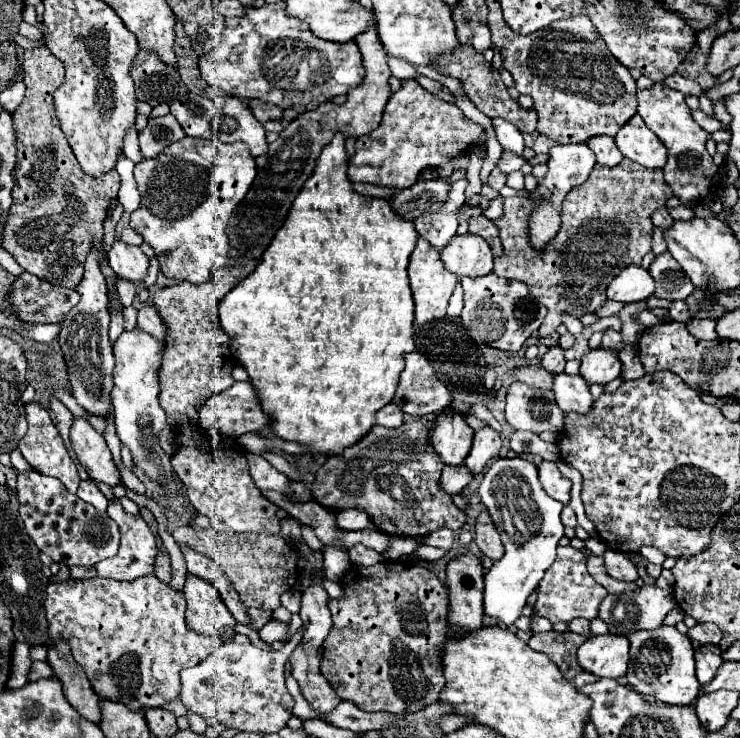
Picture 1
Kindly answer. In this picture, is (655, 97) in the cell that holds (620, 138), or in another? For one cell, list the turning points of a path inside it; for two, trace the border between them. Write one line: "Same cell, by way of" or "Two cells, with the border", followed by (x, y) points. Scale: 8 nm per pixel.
Two cells, with the border (637, 113), (642, 116), (642, 120), (666, 147), (667, 162), (662, 169)

